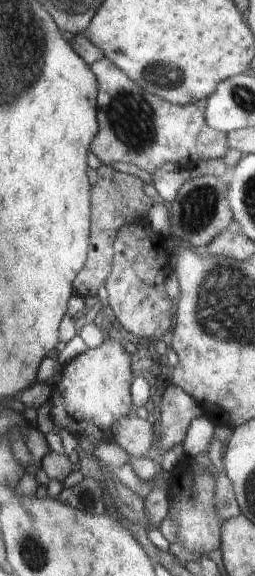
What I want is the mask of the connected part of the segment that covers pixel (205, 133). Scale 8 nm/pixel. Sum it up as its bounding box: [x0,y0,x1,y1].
[91,58,229,174]

